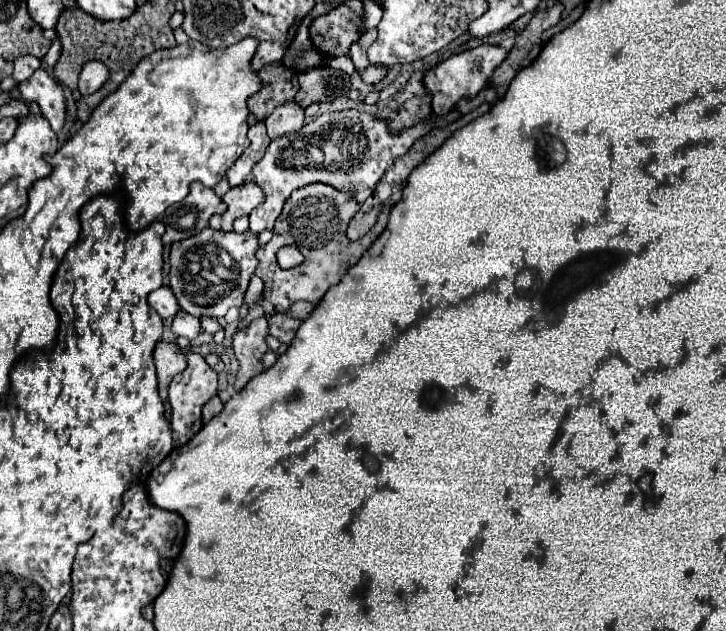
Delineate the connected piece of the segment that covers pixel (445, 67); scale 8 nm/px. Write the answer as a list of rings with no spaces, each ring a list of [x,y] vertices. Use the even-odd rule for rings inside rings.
[[[483,44],[483,46],[477,46],[473,50],[465,50],[461,54],[455,54],[451,58],[447,58],[445,62],[441,62],[439,66],[435,66],[433,70],[429,70],[425,74],[425,88],[433,96],[433,112],[437,116],[445,116],[461,98],[475,98],[483,88],[487,88],[487,84],[493,76],[493,70],[505,58],[507,58],[505,48]]]

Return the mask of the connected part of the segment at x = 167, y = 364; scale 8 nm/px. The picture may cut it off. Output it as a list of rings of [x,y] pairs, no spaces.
[[[159,342],[153,356],[155,356],[155,366],[157,366],[159,394],[161,394],[161,400],[167,400],[169,382],[173,380],[175,374],[185,370],[187,360],[177,344],[167,344],[167,342]]]

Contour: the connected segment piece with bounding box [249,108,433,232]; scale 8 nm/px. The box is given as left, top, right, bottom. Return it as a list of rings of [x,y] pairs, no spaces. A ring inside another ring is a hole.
[[[355,108],[317,116],[299,132],[285,134],[283,138],[273,140],[263,158],[253,166],[253,176],[265,192],[265,202],[253,208],[253,212],[249,214],[251,230],[273,230],[273,224],[281,214],[281,208],[289,194],[295,188],[313,182],[333,184],[343,192],[351,192],[359,204],[365,202],[373,194],[373,188],[381,180],[385,170],[395,162],[395,158],[403,156],[419,136],[425,136],[431,130],[433,124],[429,122],[423,126],[415,126],[413,130],[407,130],[399,136],[391,136],[383,120],[377,120],[373,114]]]

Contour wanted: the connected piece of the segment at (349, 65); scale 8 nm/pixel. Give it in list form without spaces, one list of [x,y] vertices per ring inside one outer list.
[[[333,58],[333,60],[329,60],[329,66],[331,68],[335,68],[335,70],[341,70],[341,72],[345,72],[345,74],[353,74],[355,72],[355,66],[353,66],[353,62],[351,62],[351,58]]]

